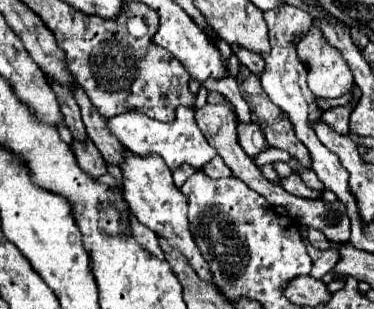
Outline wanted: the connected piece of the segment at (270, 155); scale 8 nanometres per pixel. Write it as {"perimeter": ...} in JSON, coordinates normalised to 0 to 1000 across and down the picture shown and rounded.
{"perimeter":[[[711,479],[711,485],[701,485],[701,492],[679,511],[679,524],[684,524],[684,537],[706,537],[706,531],[727,531],[727,524],[738,524],[738,518],[770,524],[770,511],[775,511],[775,498],[770,498],[770,492],[759,492],[759,485]]]}

